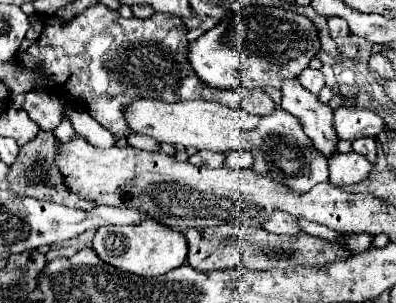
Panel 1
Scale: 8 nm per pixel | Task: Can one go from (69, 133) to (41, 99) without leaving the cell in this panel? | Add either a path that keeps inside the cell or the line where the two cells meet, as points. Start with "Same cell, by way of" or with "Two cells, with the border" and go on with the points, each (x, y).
Two cells, with the border (53, 133), (57, 126), (61, 124), (64, 115)

